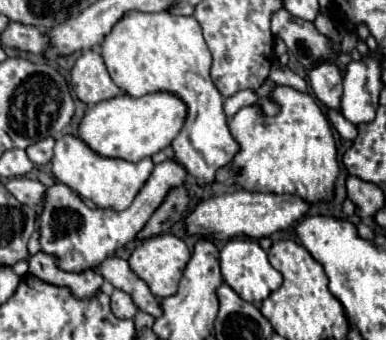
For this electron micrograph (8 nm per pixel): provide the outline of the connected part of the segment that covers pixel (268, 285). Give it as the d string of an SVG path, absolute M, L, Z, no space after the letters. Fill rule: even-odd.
M231 239L219 253L219 263L221 263L221 275L223 281L245 301L249 303L261 303L265 297L269 297L271 291L281 287L281 273L271 267L267 253L259 247L257 241L253 239Z

